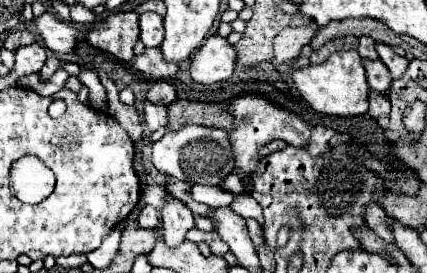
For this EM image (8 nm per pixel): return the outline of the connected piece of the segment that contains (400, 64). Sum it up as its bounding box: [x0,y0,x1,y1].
[377,45,409,79]

